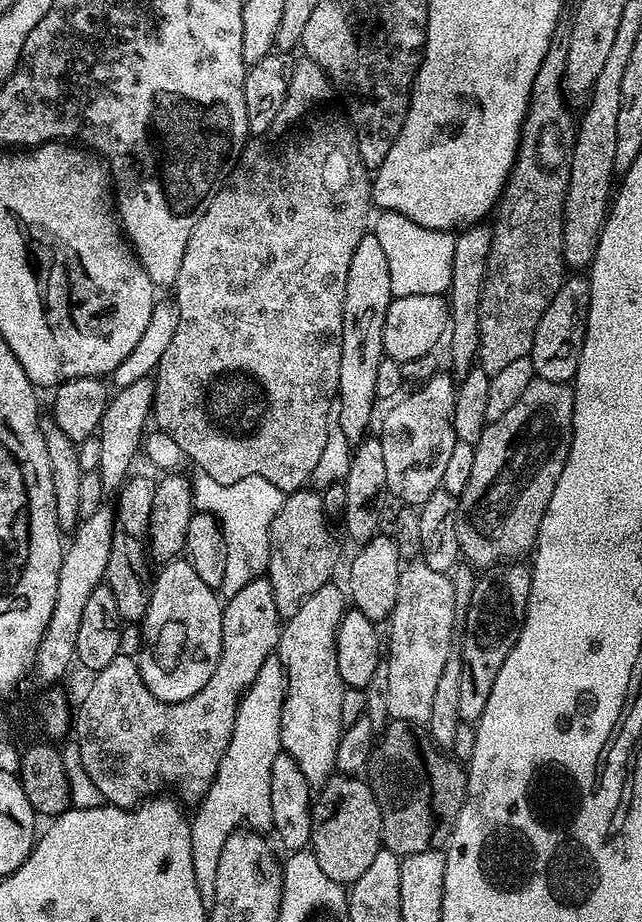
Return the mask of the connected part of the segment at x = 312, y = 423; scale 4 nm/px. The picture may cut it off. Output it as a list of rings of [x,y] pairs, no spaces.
[[[300,58],[300,61],[295,61],[292,64],[292,77],[290,78],[288,93],[286,94],[286,102],[282,102],[282,110],[278,110],[278,118],[274,118],[274,126],[270,126],[267,135],[271,138],[253,139],[245,147],[243,154],[240,155],[240,160],[236,163],[236,169],[212,193],[202,218],[198,218],[198,226],[194,226],[194,230],[190,234],[190,242],[186,242],[186,254],[182,254],[182,266],[178,266],[178,278],[174,285],[174,291],[176,291],[174,299],[178,306],[180,321],[178,322],[178,330],[174,330],[174,338],[170,338],[170,346],[166,346],[166,354],[162,354],[160,364],[156,367],[154,373],[156,389],[152,399],[152,416],[154,417],[155,427],[159,431],[165,432],[170,438],[174,438],[174,442],[178,442],[181,453],[187,459],[189,456],[197,464],[195,467],[199,471],[210,474],[210,478],[214,478],[214,482],[229,484],[230,482],[242,482],[242,478],[257,476],[258,478],[266,478],[266,482],[274,482],[274,486],[278,486],[281,492],[287,494],[289,492],[301,491],[309,483],[312,471],[322,455],[322,450],[326,447],[327,420],[334,415],[334,401],[338,396],[338,370],[342,362],[342,318],[344,317],[344,303],[346,302],[346,274],[350,274],[350,258],[354,258],[354,249],[358,247],[358,242],[362,242],[362,238],[369,235],[370,216],[368,220],[368,211],[373,211],[374,205],[372,203],[370,172],[369,169],[364,167],[356,149],[356,133],[353,125],[350,123],[345,109],[341,107],[337,97],[334,95],[332,81],[329,80],[328,75],[322,70],[322,66],[318,66],[313,60]]]

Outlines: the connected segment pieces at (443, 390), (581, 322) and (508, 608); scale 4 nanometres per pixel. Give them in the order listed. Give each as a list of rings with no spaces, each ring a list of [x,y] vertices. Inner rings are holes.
[[[437,374],[431,376],[427,384],[412,391],[416,392],[409,391],[389,407],[393,408],[385,414],[378,438],[382,442],[382,455],[386,462],[388,492],[404,504],[419,506],[441,487],[450,450],[454,450],[457,442],[452,429],[456,384],[451,375]]]
[[[572,274],[565,279],[558,294],[554,294],[550,306],[546,306],[546,314],[542,314],[542,322],[538,322],[538,330],[534,330],[534,342],[530,355],[537,377],[541,380],[568,384],[576,379],[578,362],[586,338],[592,293],[591,283],[580,276],[583,275]]]
[[[501,562],[487,569],[488,585],[484,592],[473,592],[470,602],[466,605],[465,614],[462,616],[462,628],[464,624],[464,650],[462,650],[464,677],[459,691],[459,705],[461,706],[460,718],[464,722],[479,721],[480,716],[486,710],[486,702],[490,698],[490,690],[494,690],[494,678],[498,678],[498,670],[502,670],[502,662],[514,650],[514,646],[520,637],[520,631],[526,618],[528,599],[532,589],[532,573],[527,563],[524,562]]]

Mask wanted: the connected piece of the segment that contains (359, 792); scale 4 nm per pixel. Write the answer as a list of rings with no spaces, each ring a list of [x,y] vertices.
[[[341,774],[329,776],[314,800],[310,851],[318,858],[318,866],[339,884],[350,886],[366,874],[374,854],[382,847],[382,813],[371,784],[360,778]]]

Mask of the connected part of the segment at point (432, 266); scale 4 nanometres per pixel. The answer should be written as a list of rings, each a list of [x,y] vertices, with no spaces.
[[[381,211],[380,217],[374,220],[374,235],[386,253],[386,262],[390,265],[390,290],[393,297],[409,296],[410,294],[434,294],[435,296],[447,293],[454,266],[454,242],[456,236],[452,232],[443,232],[422,226],[410,218],[397,212]]]

